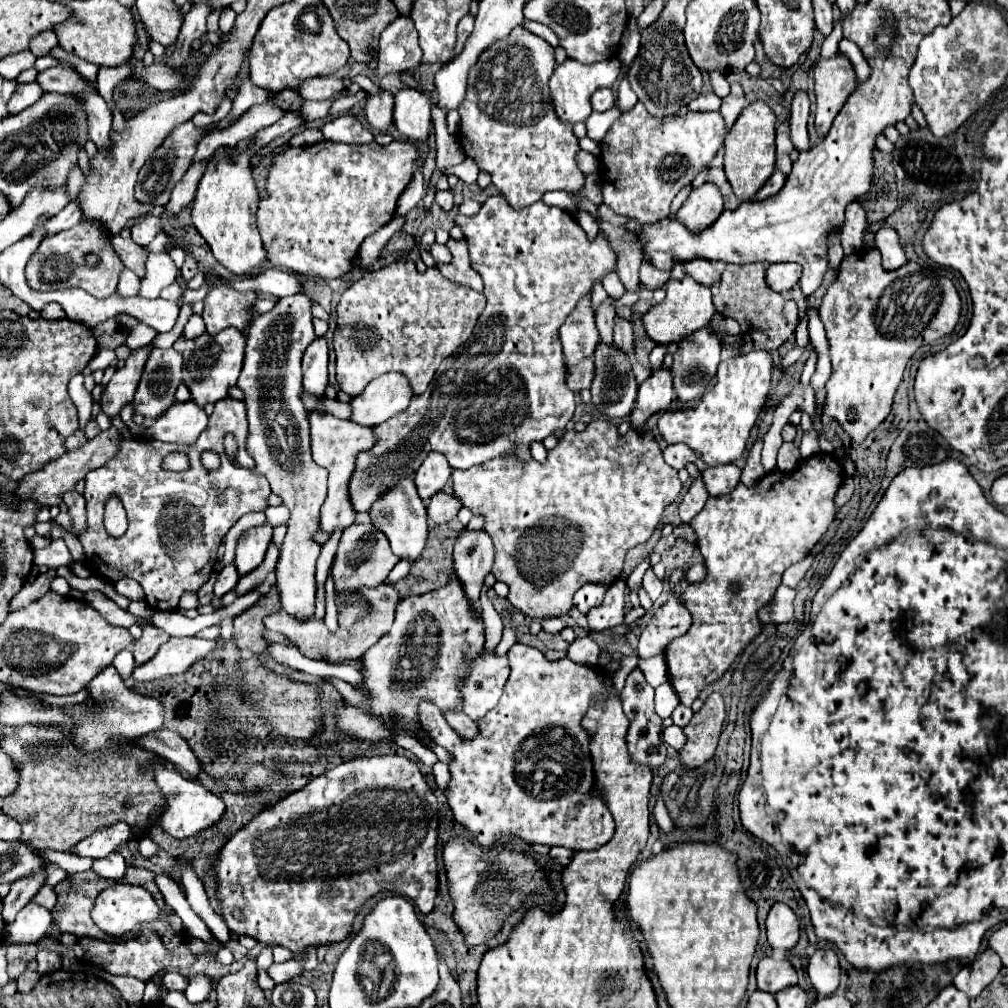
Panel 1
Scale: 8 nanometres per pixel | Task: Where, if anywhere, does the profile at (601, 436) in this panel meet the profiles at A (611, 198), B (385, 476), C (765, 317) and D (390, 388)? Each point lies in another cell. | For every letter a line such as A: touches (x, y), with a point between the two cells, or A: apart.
A: apart
B: touches (493, 459)
C: apart
D: apart

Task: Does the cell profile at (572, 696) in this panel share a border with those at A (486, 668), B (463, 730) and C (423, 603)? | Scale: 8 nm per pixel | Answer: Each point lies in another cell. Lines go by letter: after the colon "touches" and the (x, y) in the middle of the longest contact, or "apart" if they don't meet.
A: touches (502, 690)
B: touches (458, 734)
C: touches (419, 717)

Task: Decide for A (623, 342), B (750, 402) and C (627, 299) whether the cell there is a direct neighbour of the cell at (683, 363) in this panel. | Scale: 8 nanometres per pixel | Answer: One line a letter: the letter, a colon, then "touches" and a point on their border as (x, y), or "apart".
A: apart
B: touches (712, 381)
C: apart

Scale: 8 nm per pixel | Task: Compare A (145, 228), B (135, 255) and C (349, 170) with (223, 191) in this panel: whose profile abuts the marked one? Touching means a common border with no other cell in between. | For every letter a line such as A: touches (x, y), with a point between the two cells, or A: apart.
A: apart
B: apart
C: touches (259, 231)

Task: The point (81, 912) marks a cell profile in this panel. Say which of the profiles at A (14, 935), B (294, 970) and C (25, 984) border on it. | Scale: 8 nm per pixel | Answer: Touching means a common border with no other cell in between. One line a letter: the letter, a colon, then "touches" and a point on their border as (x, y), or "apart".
A: touches (51, 917)
B: apart
C: apart

